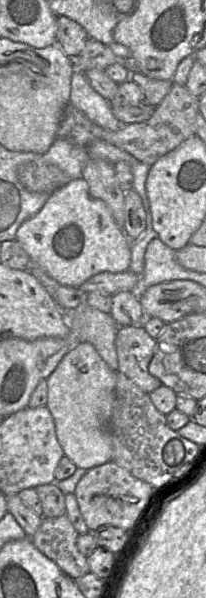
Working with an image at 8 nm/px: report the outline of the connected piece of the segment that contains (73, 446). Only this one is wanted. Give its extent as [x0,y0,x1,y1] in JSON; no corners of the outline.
[48,343,116,470]

